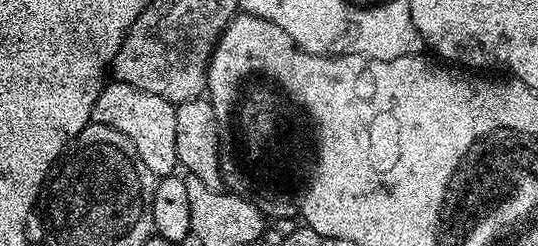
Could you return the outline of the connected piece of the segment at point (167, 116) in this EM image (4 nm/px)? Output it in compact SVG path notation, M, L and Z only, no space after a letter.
M117 80L107 81L100 96L96 96L93 121L99 126L111 126L116 132L124 132L124 136L136 144L140 160L152 168L155 179L166 178L179 169L176 156L176 106L164 100L164 96L132 88L132 84Z

